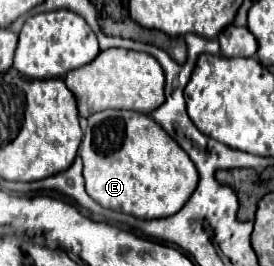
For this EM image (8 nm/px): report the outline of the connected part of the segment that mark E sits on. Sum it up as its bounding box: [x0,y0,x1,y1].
[79,110,199,220]

